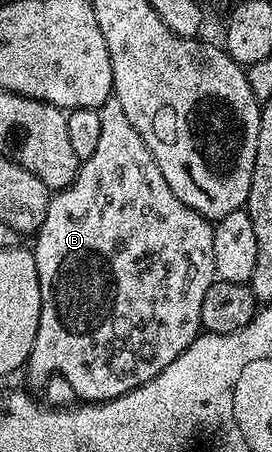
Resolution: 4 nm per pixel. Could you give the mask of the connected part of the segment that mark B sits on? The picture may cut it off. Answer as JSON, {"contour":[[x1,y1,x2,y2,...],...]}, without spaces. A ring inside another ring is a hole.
{"contour":[[114,96,107,98,104,105,99,107,99,111,102,120,102,136,98,139,98,148,94,150,94,156,81,161,76,180,67,190,55,191,49,197,46,220,42,222,40,229,34,235,34,241,36,241,34,253,40,281,40,319,34,348,26,363,30,381,43,384,47,382,51,374,61,374,70,380,77,399,88,404,108,402,111,398,122,396,154,380,158,372,174,364,174,360,182,356,182,352,186,352,188,345,201,333,202,299,212,283,217,281,213,223,203,218,198,212,194,212,194,208,182,204,182,200,178,200,178,196,170,192,170,184,166,184,166,176,162,176,162,168,158,168,150,148,146,148,142,136,138,136,138,128,130,124,126,111,122,109,122,104,118,104]]}

